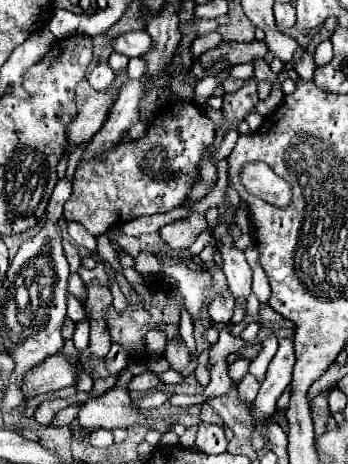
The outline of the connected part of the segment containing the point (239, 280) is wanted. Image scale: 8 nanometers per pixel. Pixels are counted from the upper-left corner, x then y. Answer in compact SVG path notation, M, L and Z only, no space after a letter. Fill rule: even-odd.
M221 209L221 215L219 215L219 223L215 227L215 239L221 241L221 255L223 255L223 273L227 277L227 285L229 285L229 291L233 293L235 297L235 313L233 313L233 319L231 323L241 323L243 317L245 317L245 303L247 303L247 297L251 293L251 267L249 263L245 261L245 255L243 251L235 249L233 247L233 239L227 235L227 229L231 227L231 223L225 223L223 221L223 209Z

